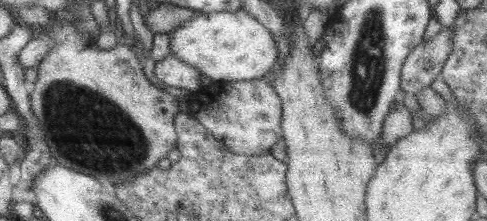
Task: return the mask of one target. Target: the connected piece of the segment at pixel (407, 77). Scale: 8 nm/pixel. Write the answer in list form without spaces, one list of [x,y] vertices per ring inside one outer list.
[[[441,28],[428,42],[418,44],[410,51],[400,68],[399,89],[415,95],[438,77],[451,49],[451,29]]]

